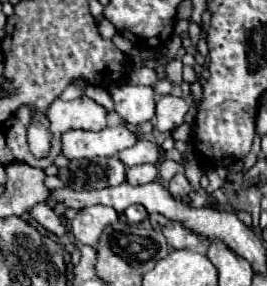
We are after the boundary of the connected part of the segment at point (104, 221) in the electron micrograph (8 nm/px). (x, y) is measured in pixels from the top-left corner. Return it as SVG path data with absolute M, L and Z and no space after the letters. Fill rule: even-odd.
M87 206L71 222L71 232L79 244L97 246L103 228L111 226L117 220L117 212L111 206Z

